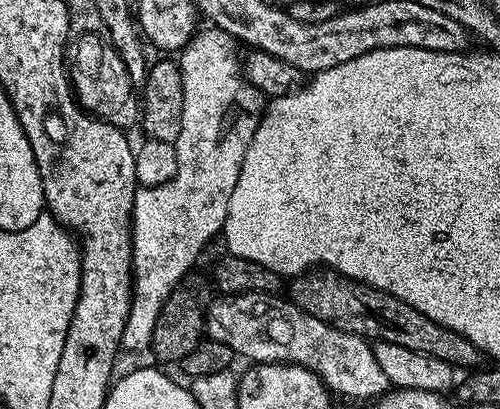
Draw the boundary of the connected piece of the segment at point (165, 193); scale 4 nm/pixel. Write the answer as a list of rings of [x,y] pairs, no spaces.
[[[206,27],[201,31],[195,32],[186,44],[185,49],[180,53],[180,64],[182,66],[182,82],[184,83],[184,119],[180,127],[178,140],[173,142],[174,150],[178,156],[178,166],[173,181],[164,183],[160,187],[139,187],[134,192],[134,219],[132,222],[132,232],[134,235],[134,295],[130,303],[130,318],[126,324],[126,330],[122,336],[122,349],[143,349],[145,350],[152,339],[152,331],[156,331],[156,319],[160,319],[160,311],[168,299],[168,295],[175,289],[179,281],[191,272],[190,269],[198,261],[198,256],[202,253],[202,248],[209,243],[215,236],[221,234],[222,224],[226,221],[228,215],[228,199],[232,199],[232,190],[236,188],[236,179],[240,179],[240,167],[244,167],[244,155],[248,155],[248,143],[252,143],[252,135],[258,126],[258,119],[264,112],[264,94],[257,84],[245,81],[243,76],[244,69],[240,64],[240,53],[234,50],[236,46],[235,38],[230,37],[223,29]]]

